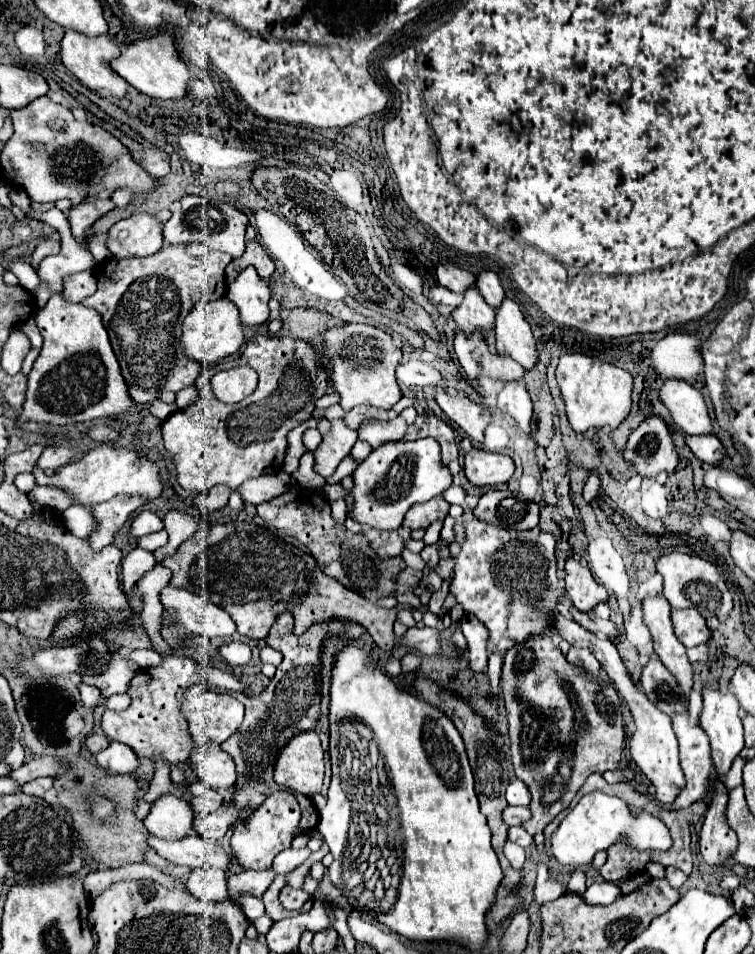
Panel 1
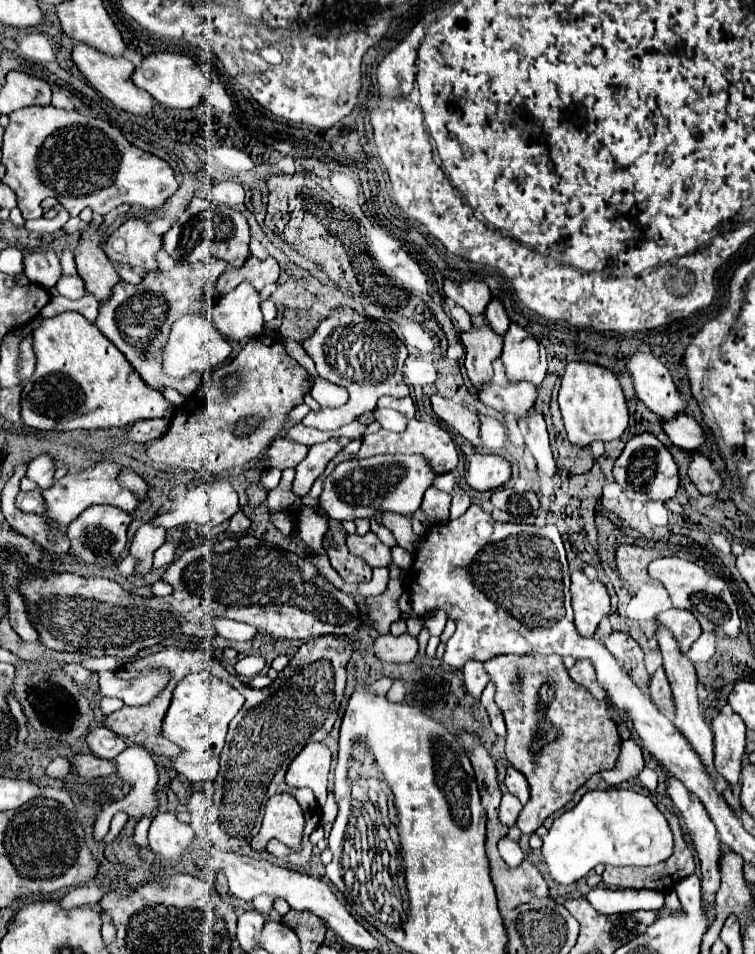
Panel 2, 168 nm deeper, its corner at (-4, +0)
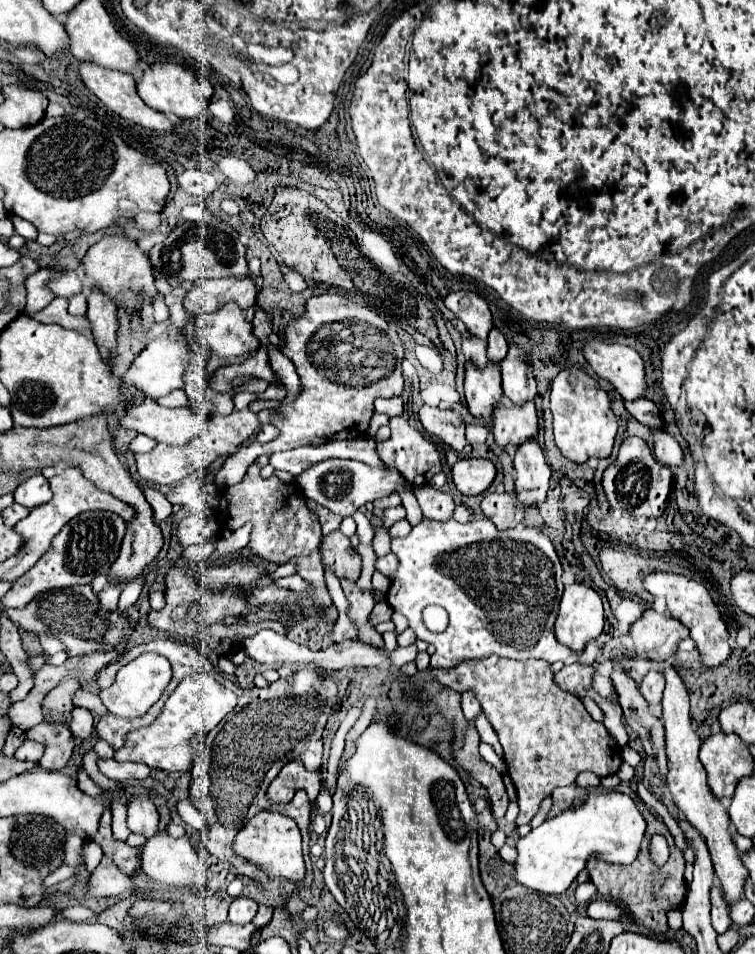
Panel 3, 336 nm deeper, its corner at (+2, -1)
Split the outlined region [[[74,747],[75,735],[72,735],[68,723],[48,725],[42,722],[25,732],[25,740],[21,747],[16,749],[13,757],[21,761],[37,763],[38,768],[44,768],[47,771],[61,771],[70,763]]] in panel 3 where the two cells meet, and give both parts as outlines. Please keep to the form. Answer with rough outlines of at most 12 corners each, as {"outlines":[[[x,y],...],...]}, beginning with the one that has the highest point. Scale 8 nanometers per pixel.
{"outlines":[[[39,723],[25,738],[43,746],[38,768],[61,771],[75,747],[68,723]],[[25,738],[13,757],[37,763],[43,746]]]}

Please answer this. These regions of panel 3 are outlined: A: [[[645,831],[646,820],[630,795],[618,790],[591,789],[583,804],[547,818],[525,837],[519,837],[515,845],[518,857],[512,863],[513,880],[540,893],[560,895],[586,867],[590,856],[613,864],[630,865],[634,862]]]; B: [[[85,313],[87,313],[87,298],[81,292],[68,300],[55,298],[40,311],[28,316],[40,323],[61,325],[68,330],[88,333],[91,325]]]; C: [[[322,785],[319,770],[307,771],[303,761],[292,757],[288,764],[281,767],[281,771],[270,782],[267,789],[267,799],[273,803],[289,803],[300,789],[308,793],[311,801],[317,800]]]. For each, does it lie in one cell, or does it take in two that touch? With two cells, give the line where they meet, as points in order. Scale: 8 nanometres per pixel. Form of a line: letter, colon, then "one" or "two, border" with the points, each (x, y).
A: one
B: two, border (67, 300), (67, 310), (71, 314), (84, 316)
C: one

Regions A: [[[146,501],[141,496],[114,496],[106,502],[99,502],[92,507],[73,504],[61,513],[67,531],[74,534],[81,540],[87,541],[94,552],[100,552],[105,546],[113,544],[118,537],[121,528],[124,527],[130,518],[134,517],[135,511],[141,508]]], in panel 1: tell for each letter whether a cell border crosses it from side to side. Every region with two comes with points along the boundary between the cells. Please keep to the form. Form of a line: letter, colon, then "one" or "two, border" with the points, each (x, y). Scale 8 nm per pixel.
A: two, border (91, 507), (90, 514), (94, 519), (94, 529), (86, 537), (87, 540)

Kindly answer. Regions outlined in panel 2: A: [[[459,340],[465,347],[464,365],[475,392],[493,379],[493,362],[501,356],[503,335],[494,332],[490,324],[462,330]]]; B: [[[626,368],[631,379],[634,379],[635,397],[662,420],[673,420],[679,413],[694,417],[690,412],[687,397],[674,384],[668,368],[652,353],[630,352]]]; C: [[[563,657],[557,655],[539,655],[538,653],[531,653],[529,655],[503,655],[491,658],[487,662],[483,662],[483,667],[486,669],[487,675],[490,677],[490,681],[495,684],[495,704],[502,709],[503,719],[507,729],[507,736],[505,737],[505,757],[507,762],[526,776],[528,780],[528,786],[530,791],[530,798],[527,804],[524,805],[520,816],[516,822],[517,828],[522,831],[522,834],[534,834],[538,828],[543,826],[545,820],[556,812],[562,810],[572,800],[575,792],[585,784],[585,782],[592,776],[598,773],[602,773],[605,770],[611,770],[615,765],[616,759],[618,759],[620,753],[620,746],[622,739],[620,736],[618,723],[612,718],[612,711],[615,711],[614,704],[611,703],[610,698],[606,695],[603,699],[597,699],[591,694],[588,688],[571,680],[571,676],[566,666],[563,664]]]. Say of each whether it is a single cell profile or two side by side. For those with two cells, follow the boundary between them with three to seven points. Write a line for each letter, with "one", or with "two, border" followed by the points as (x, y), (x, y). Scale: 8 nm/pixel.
A: one
B: one
C: one

